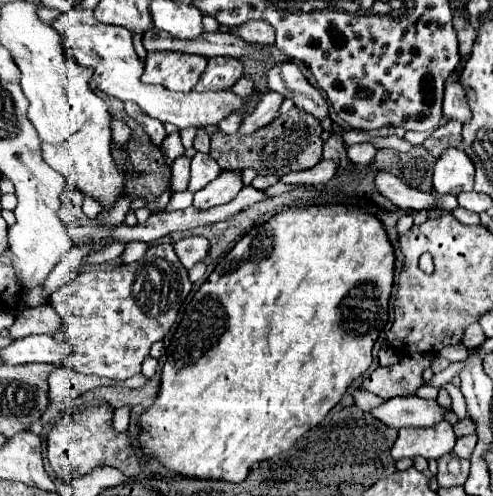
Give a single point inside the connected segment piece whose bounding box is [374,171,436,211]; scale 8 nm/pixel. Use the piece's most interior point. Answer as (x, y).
(391, 187)

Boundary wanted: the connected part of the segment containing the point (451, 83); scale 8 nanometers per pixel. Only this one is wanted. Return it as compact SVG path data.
M452 71L446 79L444 89L444 117L448 121L458 121L460 125L470 121L470 107L468 107L468 93L460 83L460 71Z

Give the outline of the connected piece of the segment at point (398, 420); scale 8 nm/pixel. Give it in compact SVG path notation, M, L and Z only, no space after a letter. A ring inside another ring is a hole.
M416 395L394 397L374 409L372 415L388 427L434 427L446 419L446 409L438 401L426 401Z

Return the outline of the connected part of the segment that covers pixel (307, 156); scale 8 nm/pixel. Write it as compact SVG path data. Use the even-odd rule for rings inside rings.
M292 107L288 113L280 115L270 125L262 127L262 131L254 131L254 135L224 135L222 131L212 135L210 155L216 163L230 171L230 169L244 169L252 167L258 175L286 175L292 171L306 171L312 169L316 163L322 161L322 127L318 119L306 115L306 111Z

